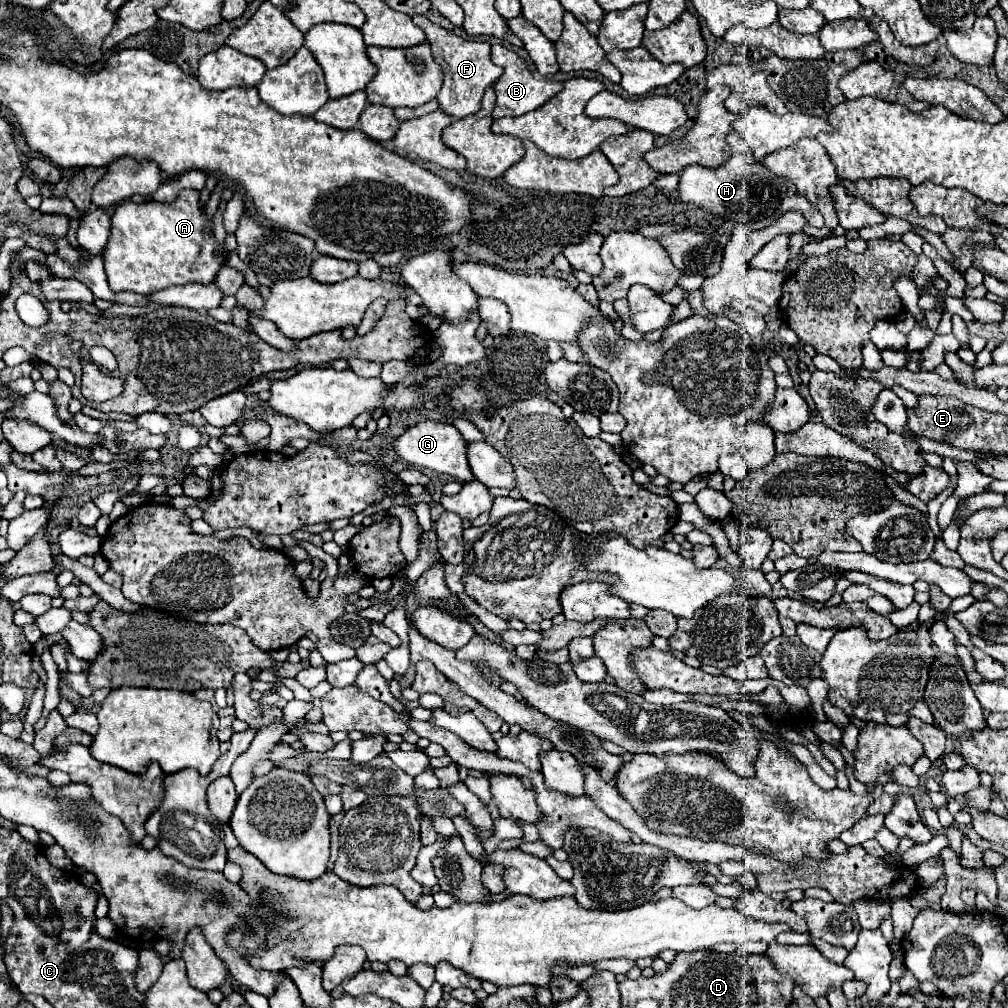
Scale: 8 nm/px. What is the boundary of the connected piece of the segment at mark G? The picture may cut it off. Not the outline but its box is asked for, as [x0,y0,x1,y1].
[394,420,474,484]

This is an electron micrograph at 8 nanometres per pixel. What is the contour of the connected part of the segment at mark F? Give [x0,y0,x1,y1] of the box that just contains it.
[412,16,502,118]

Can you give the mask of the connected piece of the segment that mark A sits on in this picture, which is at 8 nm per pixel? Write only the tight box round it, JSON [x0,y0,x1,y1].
[102,190,230,294]

